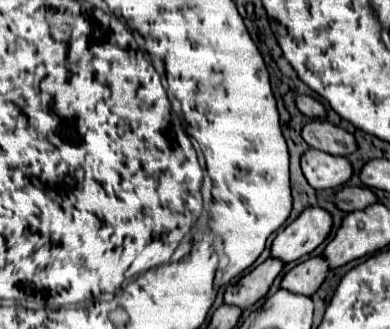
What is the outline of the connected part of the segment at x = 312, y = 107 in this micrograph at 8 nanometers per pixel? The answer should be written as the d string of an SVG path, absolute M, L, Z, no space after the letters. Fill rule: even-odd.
M296 96L294 102L296 102L296 108L308 118L322 118L324 116L324 106L318 100L314 100L312 96Z

